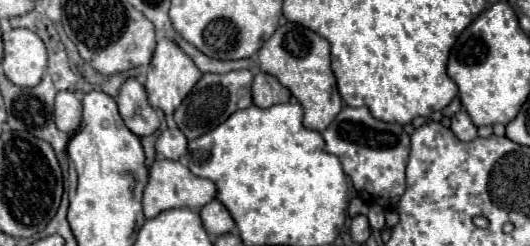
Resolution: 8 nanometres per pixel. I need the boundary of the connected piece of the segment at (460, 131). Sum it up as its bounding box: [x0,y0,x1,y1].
[451,110,477,142]

